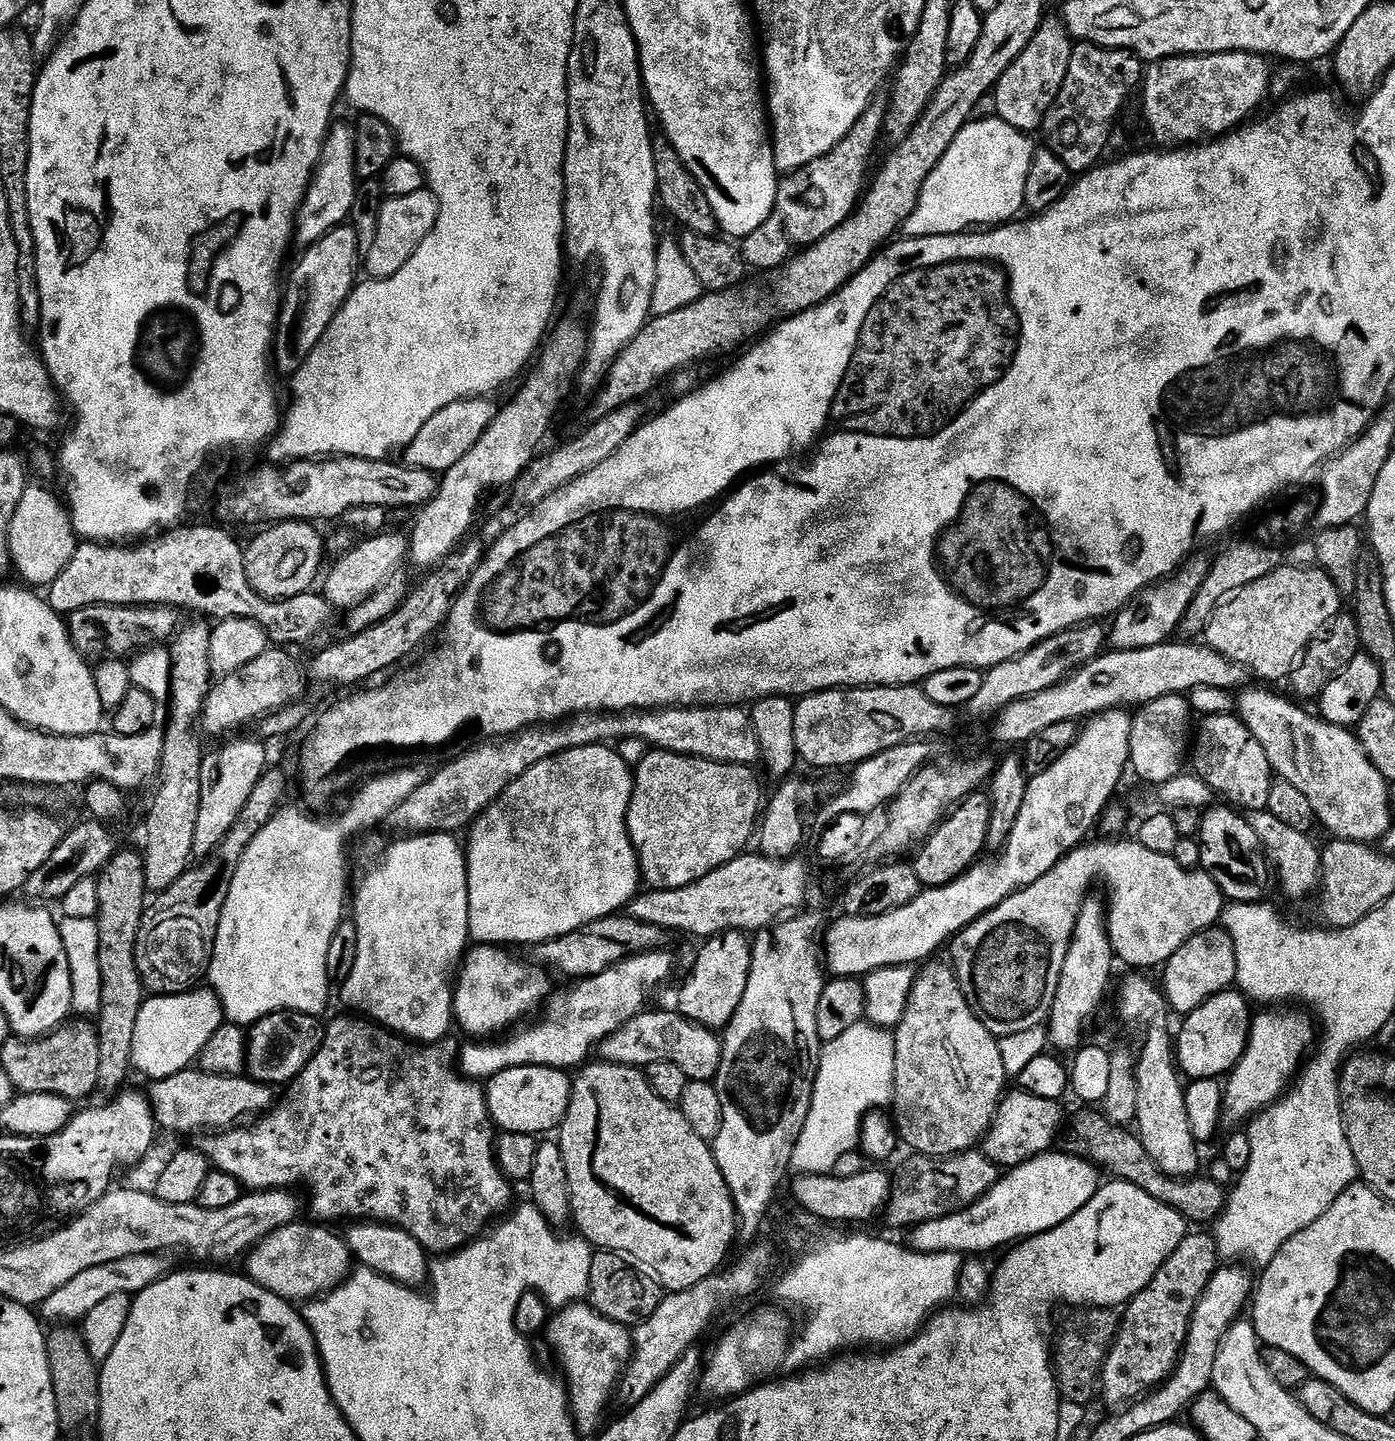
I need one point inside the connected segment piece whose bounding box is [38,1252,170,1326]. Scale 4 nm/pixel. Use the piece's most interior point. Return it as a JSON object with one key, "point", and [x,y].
{"point":[66,1307]}

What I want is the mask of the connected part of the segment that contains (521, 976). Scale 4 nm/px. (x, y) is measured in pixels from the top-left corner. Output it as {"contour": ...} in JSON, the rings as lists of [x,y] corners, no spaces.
{"contour":[[[476,944],[467,949],[452,993],[452,1010],[458,1028],[469,1032],[469,1037],[496,1038],[515,1029],[523,1016],[536,1007],[537,1011],[554,991],[553,977],[545,969],[508,952],[494,944]]]}

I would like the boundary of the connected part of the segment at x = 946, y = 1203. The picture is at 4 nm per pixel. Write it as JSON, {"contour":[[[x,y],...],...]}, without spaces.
{"contour":[[[983,1151],[959,1152],[957,1156],[909,1155],[909,1160],[891,1177],[891,1190],[882,1213],[892,1228],[911,1230],[917,1224],[961,1212],[1000,1181],[1002,1172]]]}

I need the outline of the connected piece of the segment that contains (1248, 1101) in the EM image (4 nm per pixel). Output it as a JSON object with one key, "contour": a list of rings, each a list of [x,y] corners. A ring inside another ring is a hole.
{"contour":[[[1299,1007],[1261,1012],[1264,1013],[1261,1016],[1259,1013],[1253,1019],[1248,1045],[1242,1058],[1226,1077],[1224,1107],[1229,1121],[1231,1119],[1251,1121],[1256,1113],[1276,1103],[1288,1091],[1318,1040],[1318,1028],[1313,1017]]]}

